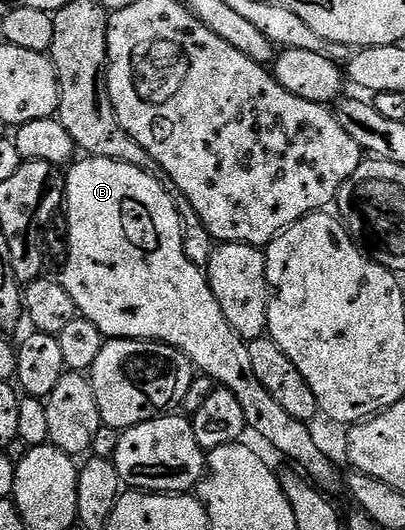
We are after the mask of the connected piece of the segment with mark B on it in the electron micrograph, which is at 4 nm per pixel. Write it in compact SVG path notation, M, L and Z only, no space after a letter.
M86 156L85 158L75 159L69 165L64 179L66 182L64 193L64 213L66 212L66 265L62 268L60 283L64 286L64 290L68 290L68 294L72 294L72 302L78 307L79 313L86 316L92 322L96 322L96 326L100 329L103 336L111 340L154 340L157 344L167 344L176 350L180 350L194 363L195 369L201 375L212 377L215 385L232 390L232 394L236 394L236 398L240 398L240 402L244 406L246 427L251 433L255 432L264 443L271 444L280 455L287 456L294 463L291 465L301 469L323 493L331 494L330 492L338 492L341 488L343 491L344 476L342 480L337 466L330 461L329 454L318 445L318 440L314 437L313 430L310 429L311 425L300 418L292 418L292 414L288 414L284 410L284 406L280 406L280 402L276 402L276 398L272 398L272 394L268 394L268 390L264 390L264 386L260 386L260 378L256 378L256 370L252 370L252 357L248 355L247 341L243 340L240 334L236 334L236 330L232 330L228 318L224 318L224 310L220 310L220 302L216 302L216 294L212 294L210 281L207 280L205 271L192 266L192 262L188 262L188 254L184 254L184 242L182 241L182 215L178 213L178 207L174 204L174 196L171 193L166 193L167 185L158 176L148 174L136 166L125 164L119 160L100 158L99 156Z

